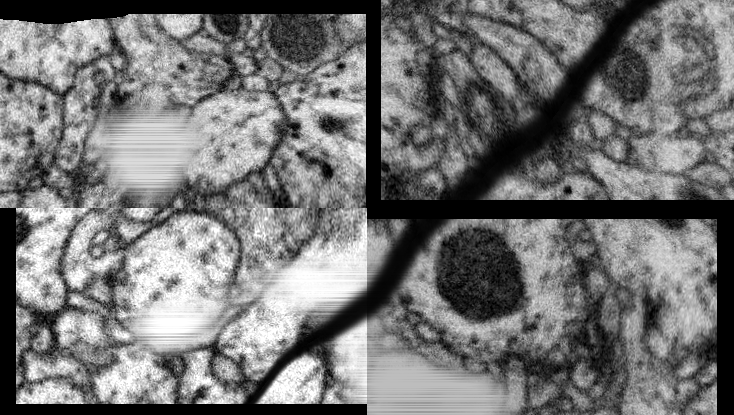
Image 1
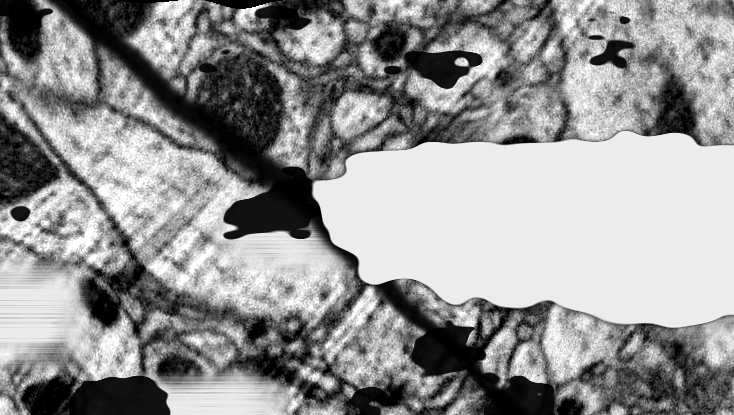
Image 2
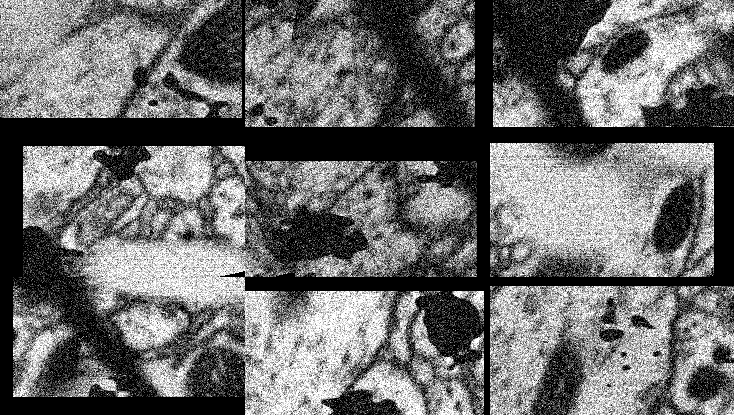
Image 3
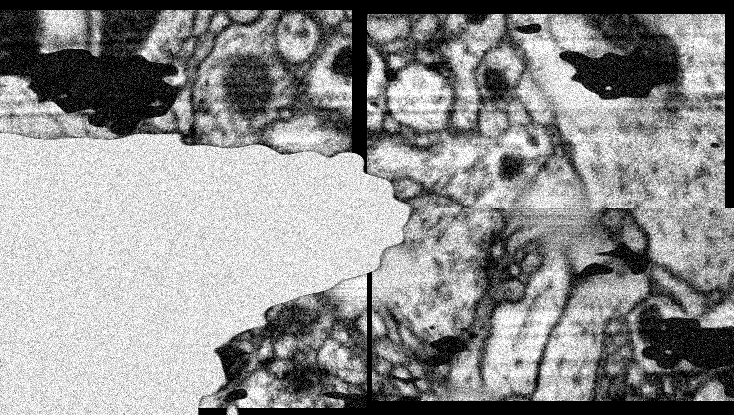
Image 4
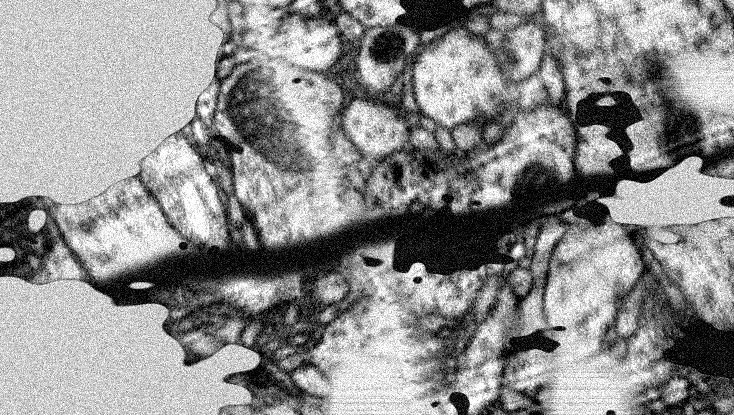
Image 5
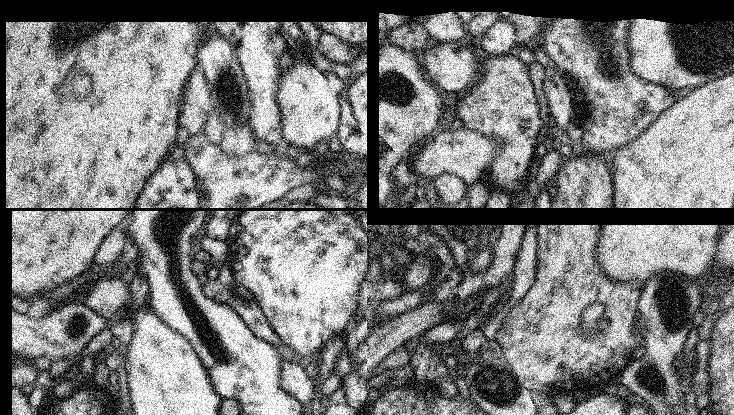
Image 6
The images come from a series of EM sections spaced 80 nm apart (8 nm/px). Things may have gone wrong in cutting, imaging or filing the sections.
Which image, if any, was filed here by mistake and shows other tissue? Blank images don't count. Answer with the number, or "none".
1

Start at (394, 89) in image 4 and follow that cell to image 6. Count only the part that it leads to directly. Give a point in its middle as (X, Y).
(307, 103)

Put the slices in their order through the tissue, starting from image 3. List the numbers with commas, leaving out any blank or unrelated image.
3, 2, 5, 4, 6

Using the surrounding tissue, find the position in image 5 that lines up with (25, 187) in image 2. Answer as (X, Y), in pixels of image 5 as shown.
(28, 258)

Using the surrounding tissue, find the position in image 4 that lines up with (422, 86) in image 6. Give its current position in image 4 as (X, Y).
(317, 63)

